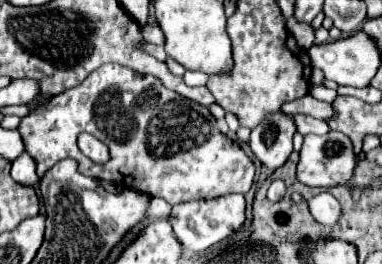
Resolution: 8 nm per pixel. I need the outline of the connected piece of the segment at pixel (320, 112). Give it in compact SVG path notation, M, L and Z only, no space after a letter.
M311 95L301 97L299 101L291 101L291 103L283 105L283 109L281 109L281 111L291 113L291 115L295 115L295 113L311 115L311 117L315 117L315 119L323 119L323 121L329 121L329 119L333 119L333 117L337 115L337 113L335 113L335 109L333 109L329 103L319 101L319 99L311 97Z

